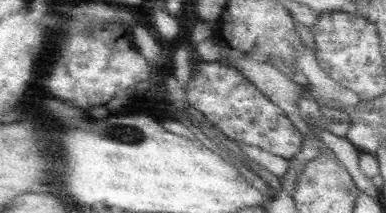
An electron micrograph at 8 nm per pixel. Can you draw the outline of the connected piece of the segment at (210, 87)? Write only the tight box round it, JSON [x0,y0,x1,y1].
[187,61,304,159]

